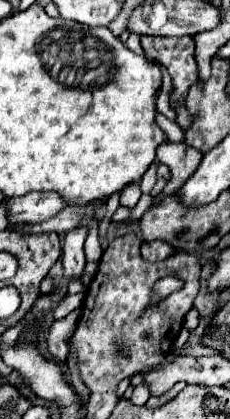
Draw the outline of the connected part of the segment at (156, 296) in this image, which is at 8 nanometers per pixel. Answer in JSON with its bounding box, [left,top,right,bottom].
[153,277,181,301]

